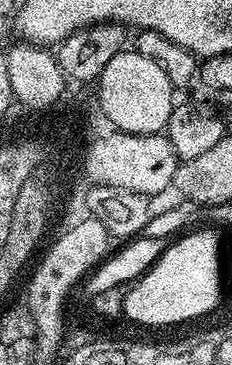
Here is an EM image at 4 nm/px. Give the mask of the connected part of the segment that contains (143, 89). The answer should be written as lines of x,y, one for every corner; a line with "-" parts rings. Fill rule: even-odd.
134,49
119,51
117,57
109,60
109,65
101,69
98,87
99,107
113,121
116,132
125,134
160,134
166,128
171,110
177,102
176,88
172,87
169,77
165,77
161,65
149,61
149,57
141,57
141,53

